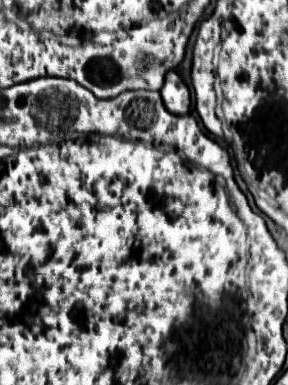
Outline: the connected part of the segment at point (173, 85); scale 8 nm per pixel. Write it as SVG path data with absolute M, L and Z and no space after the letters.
M170 70L166 74L166 80L164 80L160 94L162 94L162 100L164 100L164 104L170 112L188 114L188 110L190 110L190 90L174 70Z

